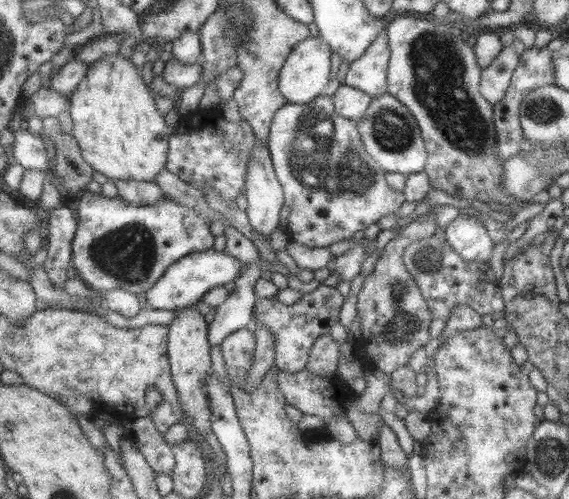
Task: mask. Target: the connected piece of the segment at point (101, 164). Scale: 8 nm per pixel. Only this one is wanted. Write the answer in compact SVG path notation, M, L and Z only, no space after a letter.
M127 52L110 55L92 64L86 78L71 95L73 136L94 170L109 180L154 183L168 164L168 146L174 129L160 114L154 93Z

